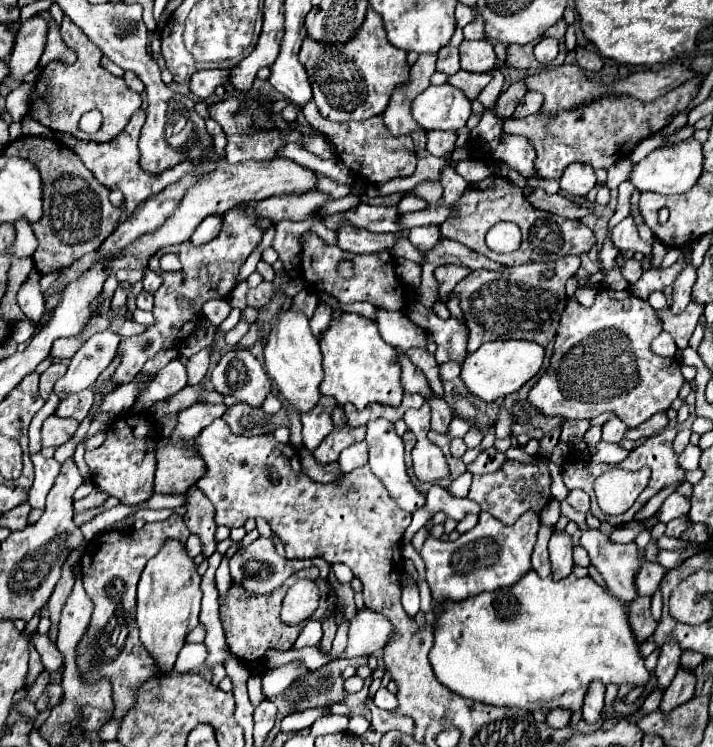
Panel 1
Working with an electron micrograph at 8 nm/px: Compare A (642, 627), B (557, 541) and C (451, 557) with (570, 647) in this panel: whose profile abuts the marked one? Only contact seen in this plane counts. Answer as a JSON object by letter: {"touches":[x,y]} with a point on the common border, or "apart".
{"A":{"touches":[631,627]},"B":{"touches":[560,579]},"C":{"touches":[480,591]}}

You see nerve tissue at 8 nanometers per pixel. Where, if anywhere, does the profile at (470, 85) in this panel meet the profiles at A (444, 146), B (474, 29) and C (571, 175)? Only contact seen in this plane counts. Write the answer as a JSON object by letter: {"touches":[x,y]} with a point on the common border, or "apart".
{"A":"apart","B":"apart","C":"apart"}

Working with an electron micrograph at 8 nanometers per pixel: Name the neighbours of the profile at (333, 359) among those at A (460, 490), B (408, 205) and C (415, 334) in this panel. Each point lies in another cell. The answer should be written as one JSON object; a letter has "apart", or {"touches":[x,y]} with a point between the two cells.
{"A":"apart","B":"apart","C":{"touches":[380,335]}}

